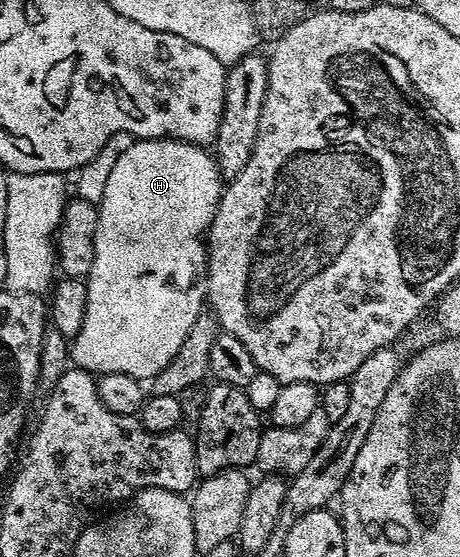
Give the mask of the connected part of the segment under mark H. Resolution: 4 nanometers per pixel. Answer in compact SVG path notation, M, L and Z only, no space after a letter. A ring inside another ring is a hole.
M137 139L114 163L106 188L98 203L98 230L94 234L94 262L89 270L86 283L86 314L82 318L82 328L70 340L70 360L77 368L84 368L93 374L126 374L141 382L159 377L165 366L178 354L190 326L206 308L206 233L212 224L216 208L220 204L222 177L213 153L207 147L188 144L184 140L141 140Z

